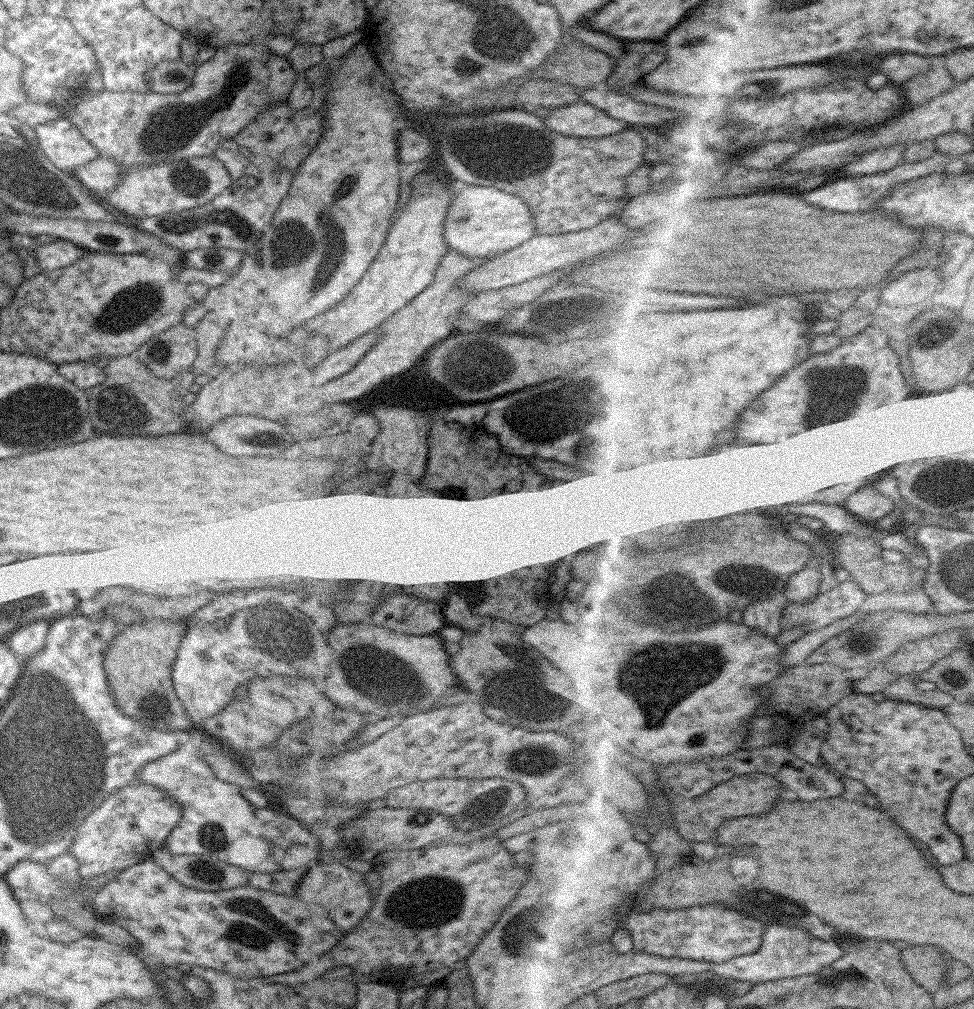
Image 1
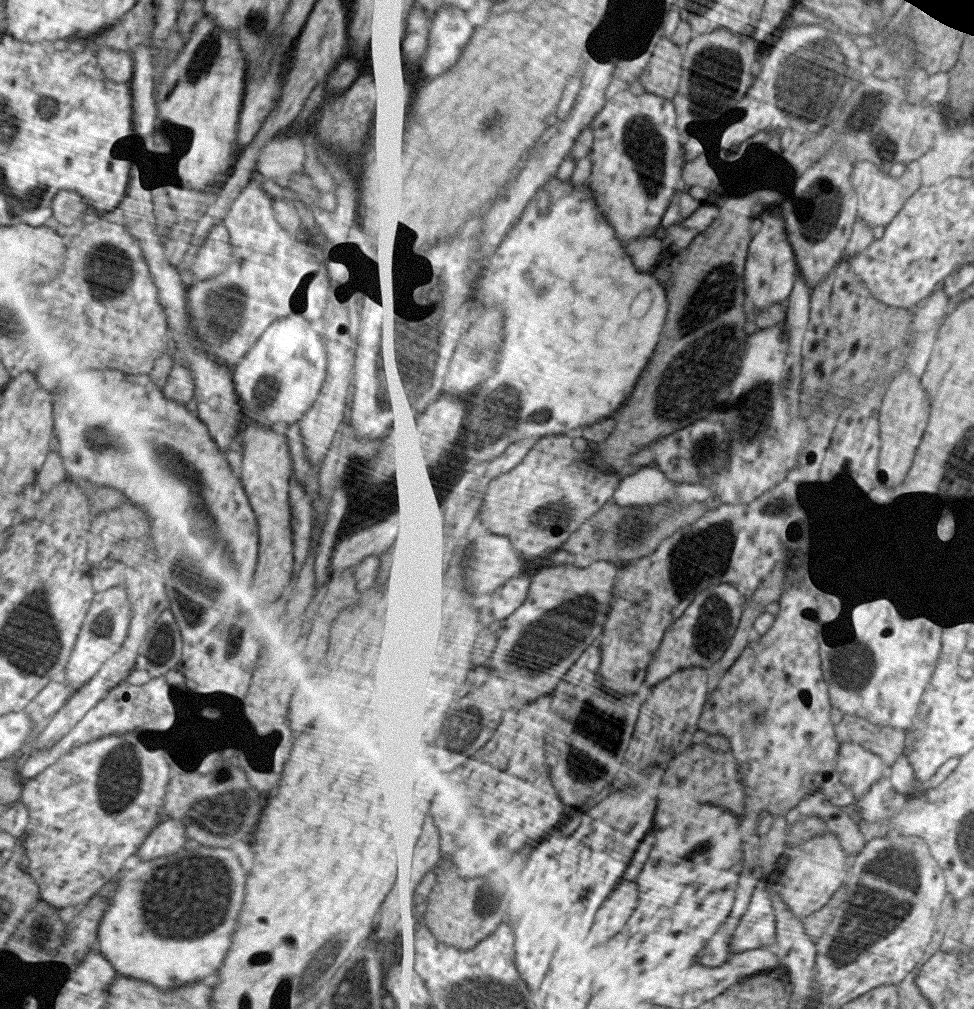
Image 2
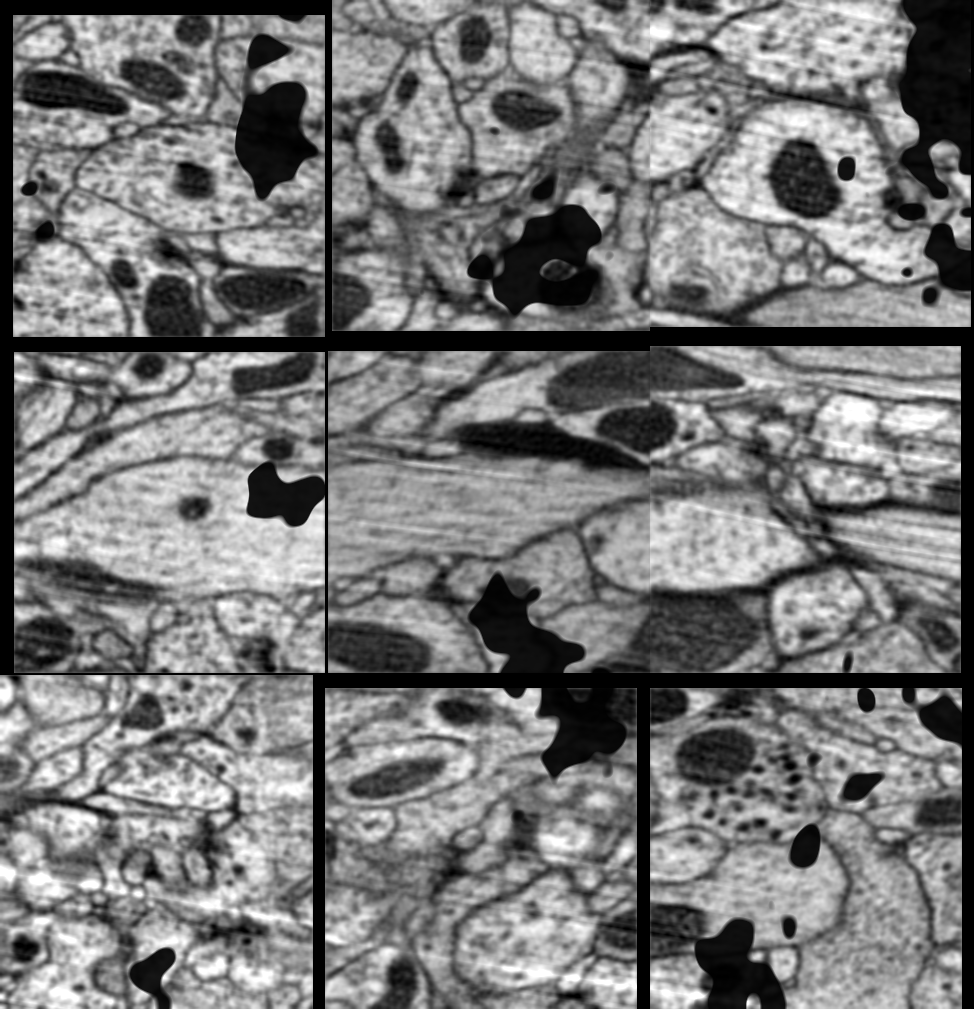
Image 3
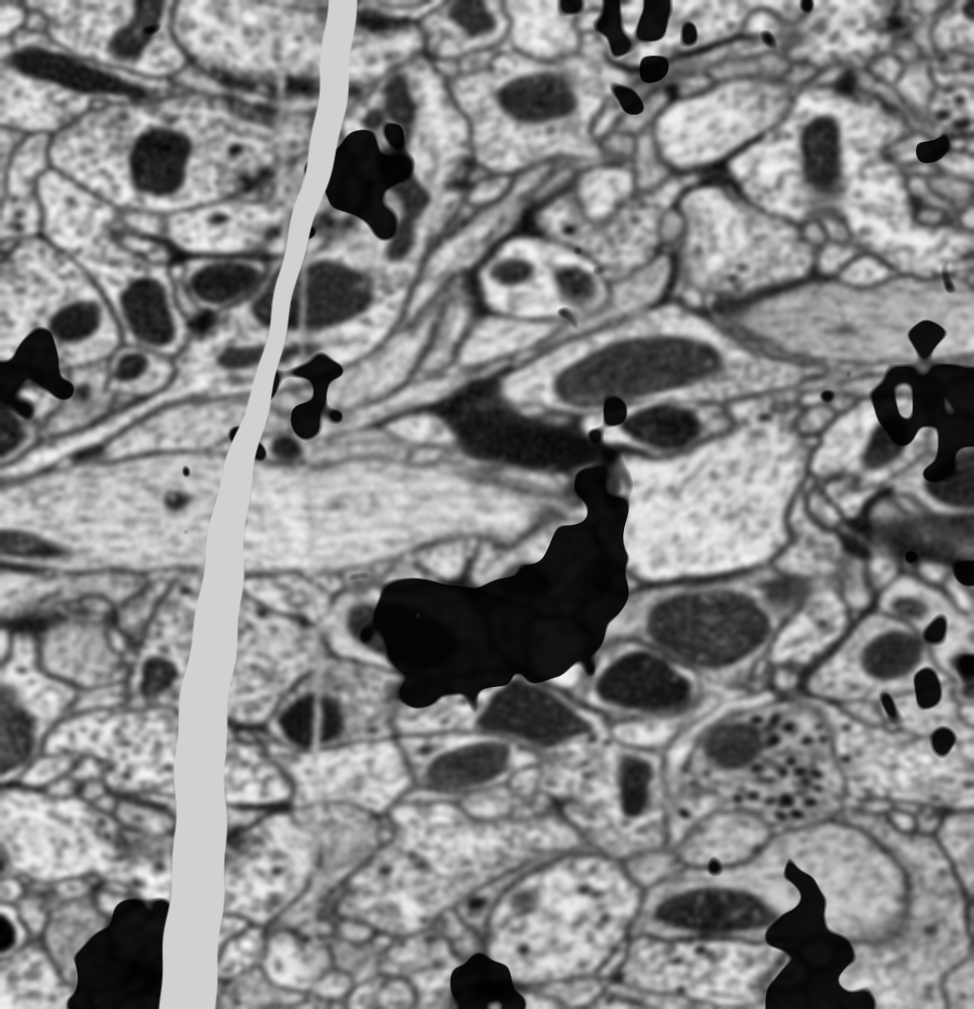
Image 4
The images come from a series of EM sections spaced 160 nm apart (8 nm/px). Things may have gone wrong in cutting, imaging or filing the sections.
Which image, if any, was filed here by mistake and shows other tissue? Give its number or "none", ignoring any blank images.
none

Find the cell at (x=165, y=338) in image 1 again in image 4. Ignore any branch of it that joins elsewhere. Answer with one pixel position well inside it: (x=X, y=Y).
(x=137, y=372)

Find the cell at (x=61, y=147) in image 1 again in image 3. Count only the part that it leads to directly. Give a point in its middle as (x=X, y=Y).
(x=157, y=283)

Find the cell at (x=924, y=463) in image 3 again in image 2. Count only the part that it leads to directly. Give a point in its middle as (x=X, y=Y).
(x=664, y=75)

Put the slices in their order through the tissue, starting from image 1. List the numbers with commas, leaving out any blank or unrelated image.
1, 2, 4, 3

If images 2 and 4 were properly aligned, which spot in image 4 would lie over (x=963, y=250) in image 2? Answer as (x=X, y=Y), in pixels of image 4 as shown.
(x=923, y=809)

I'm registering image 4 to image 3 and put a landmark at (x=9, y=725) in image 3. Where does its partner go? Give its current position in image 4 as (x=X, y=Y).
(x=7, y=703)

